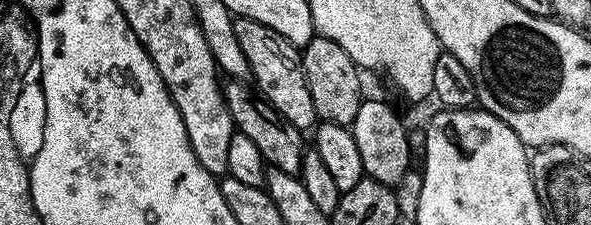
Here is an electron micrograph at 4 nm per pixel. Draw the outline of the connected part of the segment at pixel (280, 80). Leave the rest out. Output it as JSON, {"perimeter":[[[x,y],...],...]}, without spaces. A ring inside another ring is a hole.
{"perimeter":[[[246,16],[236,17],[233,22],[233,29],[235,30],[235,38],[239,40],[239,47],[243,50],[243,58],[247,58],[247,62],[249,63],[249,74],[252,83],[255,85],[255,88],[255,83],[257,83],[257,88],[259,91],[261,91],[258,93],[260,93],[265,101],[268,102],[270,106],[273,107],[273,109],[275,109],[281,117],[283,117],[287,122],[291,122],[291,126],[295,126],[296,128],[300,128],[302,130],[308,130],[309,127],[309,129],[312,129],[314,125],[318,123],[318,118],[317,111],[315,110],[315,102],[311,102],[311,90],[307,86],[307,78],[305,77],[305,72],[303,69],[301,69],[301,52],[298,51],[298,49],[294,48],[292,44],[286,42],[282,36],[275,34],[275,30],[271,30],[267,26],[263,26],[263,22],[255,22],[254,20],[247,18]]]}

